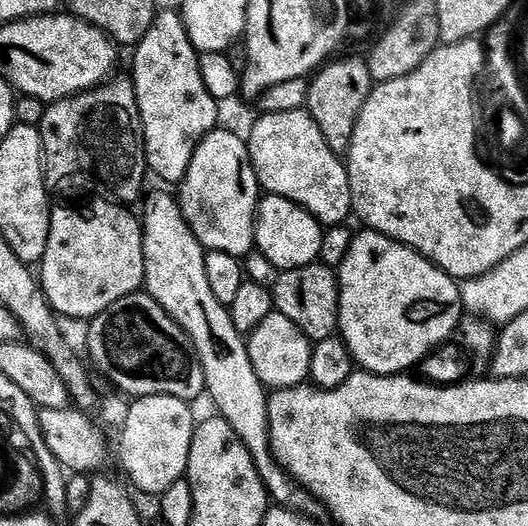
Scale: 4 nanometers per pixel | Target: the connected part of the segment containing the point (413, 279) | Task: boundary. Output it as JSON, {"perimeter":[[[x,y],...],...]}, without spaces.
{"perimeter":[[[363,230],[363,233],[356,235],[352,239],[349,246],[349,254],[345,254],[345,262],[341,262],[341,266],[337,270],[337,279],[339,281],[339,327],[338,335],[342,337],[344,343],[347,344],[348,350],[354,363],[358,365],[362,371],[372,372],[374,376],[397,376],[413,369],[426,359],[432,352],[442,345],[445,345],[452,339],[451,331],[458,329],[461,324],[461,317],[464,315],[463,297],[461,295],[460,285],[454,276],[443,272],[437,264],[432,260],[427,260],[420,252],[415,252],[406,244],[398,244],[395,240],[390,240],[387,236],[382,236],[380,232],[372,232]]]}

